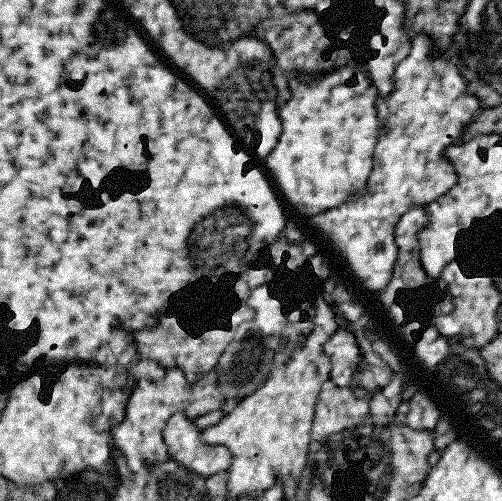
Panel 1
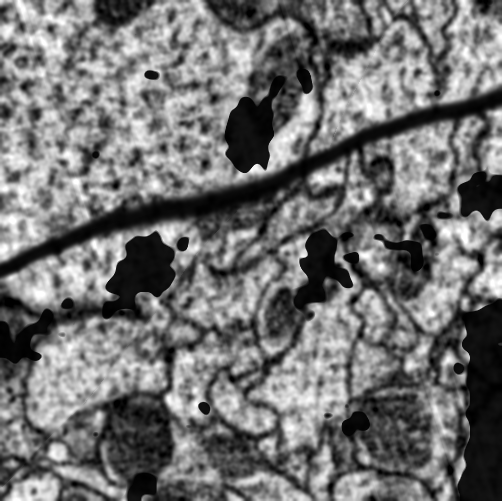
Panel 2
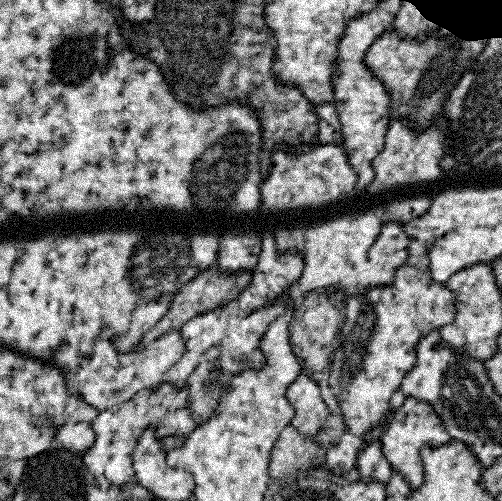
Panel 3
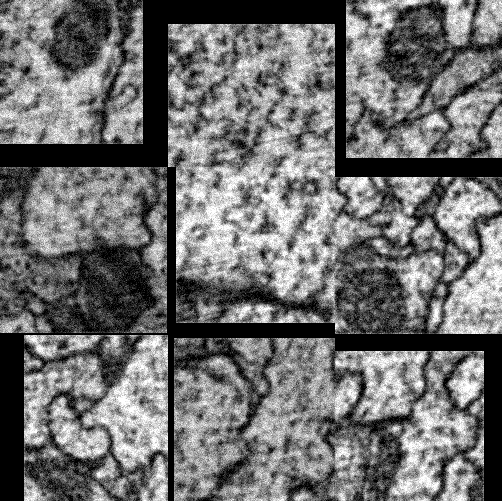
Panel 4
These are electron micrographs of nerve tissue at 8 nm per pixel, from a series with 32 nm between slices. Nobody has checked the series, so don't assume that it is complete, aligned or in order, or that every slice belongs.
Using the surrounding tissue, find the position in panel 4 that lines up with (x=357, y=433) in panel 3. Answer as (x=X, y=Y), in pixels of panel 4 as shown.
(x=410, y=213)

